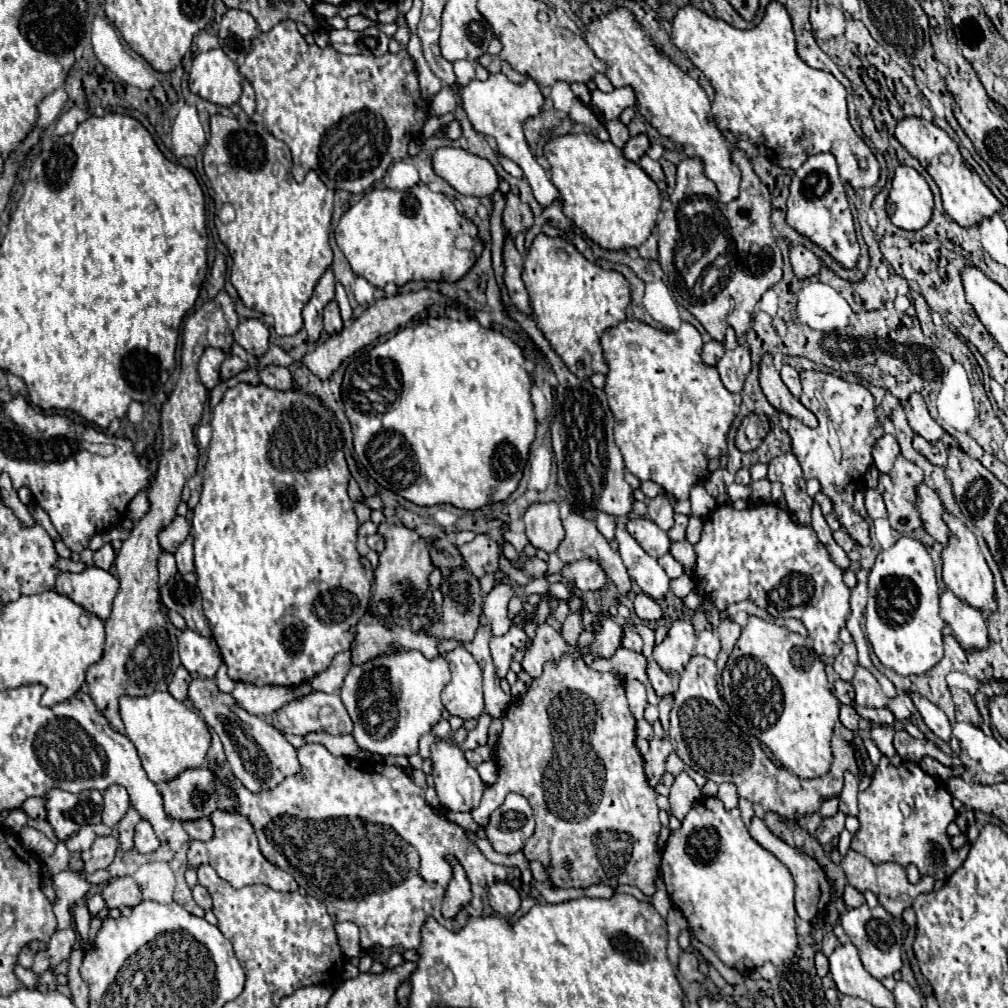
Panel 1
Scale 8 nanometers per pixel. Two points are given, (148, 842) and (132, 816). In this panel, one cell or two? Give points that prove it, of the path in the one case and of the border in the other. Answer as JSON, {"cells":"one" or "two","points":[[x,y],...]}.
{"cells":"two","points":[[133,850],[135,827],[136,824],[140,822],[141,819]]}

